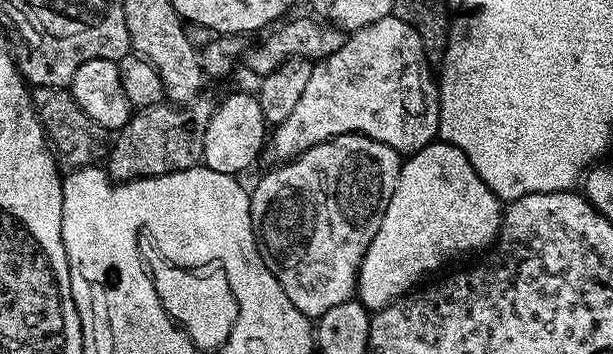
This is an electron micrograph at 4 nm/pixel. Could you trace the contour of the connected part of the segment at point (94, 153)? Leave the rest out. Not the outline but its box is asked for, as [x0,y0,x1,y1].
[34,87,110,168]

